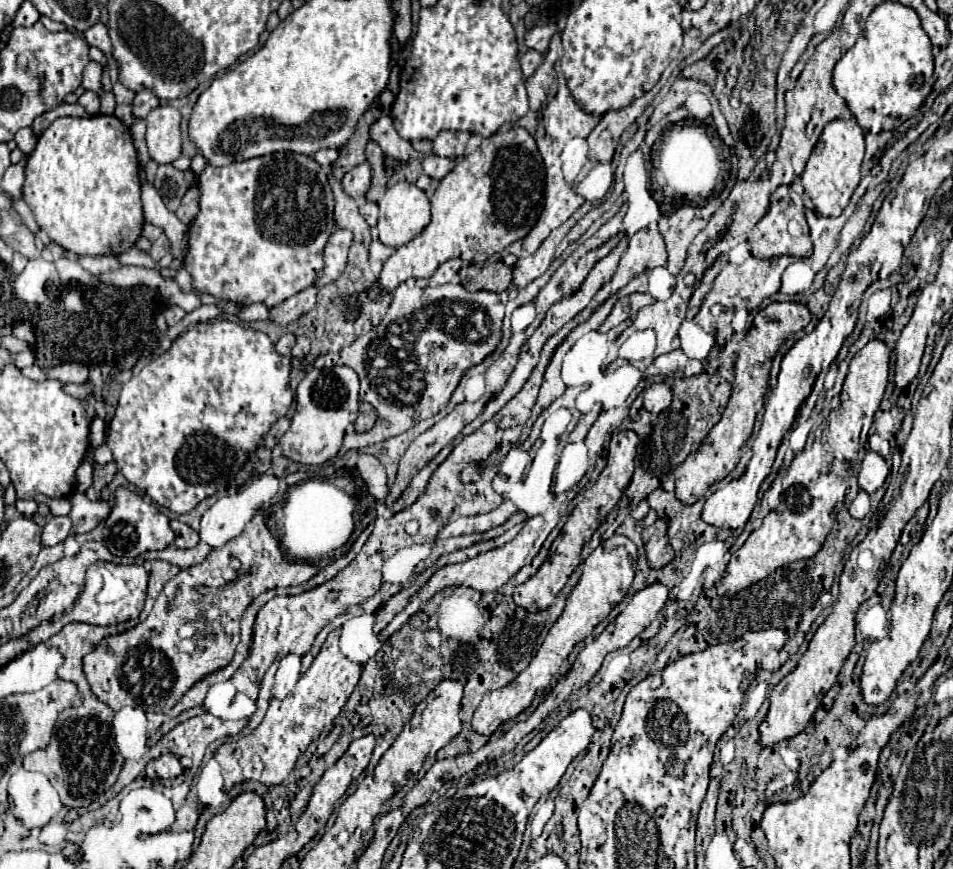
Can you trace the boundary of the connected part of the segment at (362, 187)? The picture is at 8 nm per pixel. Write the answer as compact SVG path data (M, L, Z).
M365 160L363 164L359 164L351 172L347 172L345 178L341 180L341 184L349 196L361 200L365 196L365 192L371 188L371 180L373 180L373 170L371 170L369 160Z

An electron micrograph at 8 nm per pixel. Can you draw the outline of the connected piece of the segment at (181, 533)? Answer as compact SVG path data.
M171 520L171 530L175 532L175 546L177 548L193 548L199 542L199 534L179 520Z

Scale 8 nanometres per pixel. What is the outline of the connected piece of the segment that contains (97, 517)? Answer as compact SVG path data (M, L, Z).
M75 492L71 496L71 512L69 518L73 522L73 532L83 534L91 532L99 522L107 520L107 514L111 514L109 502L91 502L85 494Z

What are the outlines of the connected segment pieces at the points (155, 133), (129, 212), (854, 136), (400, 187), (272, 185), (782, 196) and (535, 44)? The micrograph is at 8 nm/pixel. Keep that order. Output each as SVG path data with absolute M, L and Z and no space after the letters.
M159 106L149 112L147 148L157 164L171 164L181 158L181 112L173 106Z
M115 116L57 118L29 154L25 168L23 200L31 208L37 226L67 252L77 256L117 256L135 246L143 230L143 204L137 152L129 128Z
M855 118L849 120L831 120L819 142L815 144L805 172L801 174L801 182L805 186L805 192L809 194L815 210L821 216L839 216L843 208L849 204L851 194L859 186L861 174L861 162L863 162L863 152L865 152L865 142L863 142L863 130L859 128Z
M405 180L397 182L395 186L387 188L385 196L379 200L379 240L385 246L401 246L407 244L411 238L415 238L431 220L431 212L429 212L429 198L425 196L423 190L419 190L415 184L409 184Z
M277 152L221 168L207 164L199 176L199 190L201 210L189 226L189 250L183 260L199 294L211 294L217 300L231 300L241 306L261 302L273 308L317 282L323 270L323 248L335 228L335 198L325 170L313 156Z
M779 186L771 194L771 206L767 214L755 224L755 228L749 234L751 254L755 258L773 258L773 256L809 256L811 254L811 240L809 240L809 228L805 222L805 206L797 192L791 190L791 186Z
M555 24L535 26L535 28L531 28L531 30L527 32L525 44L527 44L527 48L545 54L547 48L549 48L549 40L551 40L551 36L553 36L555 32L557 32L557 26L555 26Z

